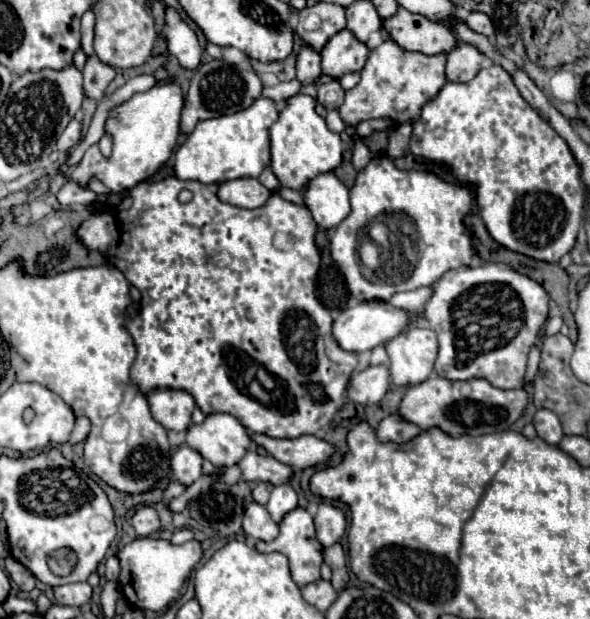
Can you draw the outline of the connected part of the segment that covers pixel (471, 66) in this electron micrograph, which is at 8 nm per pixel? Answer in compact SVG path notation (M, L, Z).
M460 42L450 54L448 54L448 66L446 66L446 80L448 82L468 82L472 80L481 69L493 66L494 63L478 48L472 48L470 44Z

